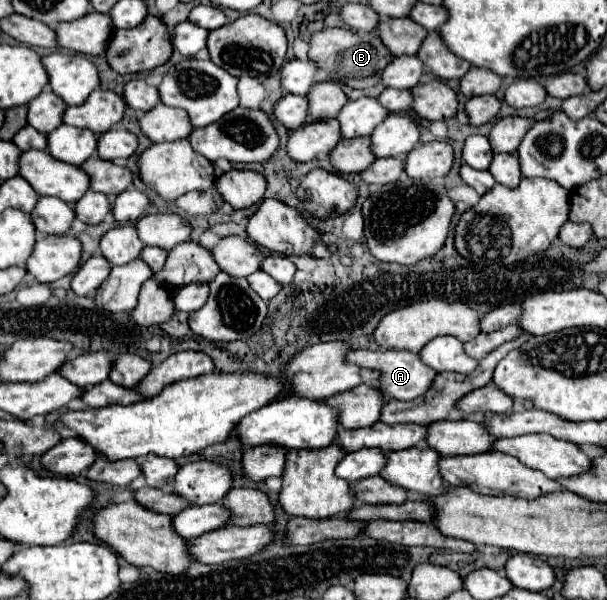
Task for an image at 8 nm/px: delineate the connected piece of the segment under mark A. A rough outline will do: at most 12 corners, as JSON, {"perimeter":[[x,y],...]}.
{"perimeter":[[350,350],[346,362],[378,370],[396,400],[424,394],[436,376],[406,350]]}

